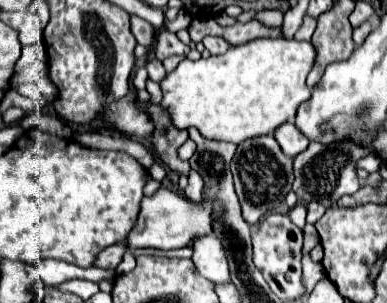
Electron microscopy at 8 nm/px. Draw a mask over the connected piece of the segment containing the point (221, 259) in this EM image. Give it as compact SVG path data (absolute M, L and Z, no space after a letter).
M211 234L203 236L193 242L193 262L201 276L211 280L213 284L229 284L231 282L231 270L229 260L223 244Z

